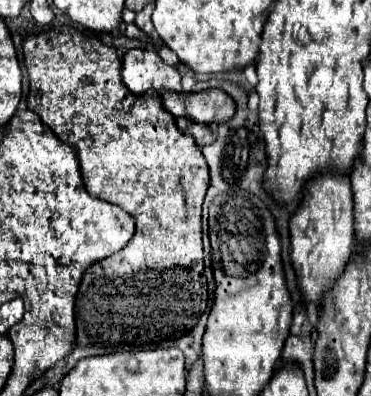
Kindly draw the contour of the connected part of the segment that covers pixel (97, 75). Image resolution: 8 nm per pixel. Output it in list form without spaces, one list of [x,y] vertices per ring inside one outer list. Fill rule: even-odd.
[[[58,25],[28,35],[22,47],[30,75],[28,109],[38,113],[58,139],[72,145],[88,193],[124,207],[136,219],[136,233],[128,247],[96,261],[82,277],[76,295],[78,331],[74,353],[82,359],[88,355],[172,347],[206,311],[204,291],[208,293],[208,283],[202,249],[202,201],[210,181],[206,159],[194,139],[176,127],[174,117],[162,107],[156,91],[134,95],[122,87],[120,55],[116,47],[104,45],[94,31]]]

